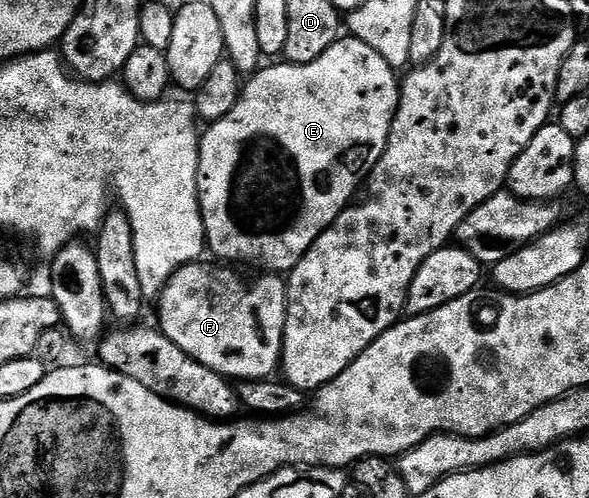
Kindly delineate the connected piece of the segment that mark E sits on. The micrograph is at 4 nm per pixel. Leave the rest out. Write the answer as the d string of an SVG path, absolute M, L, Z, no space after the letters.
M352 37L338 39L335 45L331 45L331 49L327 49L327 53L323 53L323 57L310 63L288 61L278 63L281 63L278 67L262 66L242 86L235 109L231 109L231 113L227 113L227 117L210 123L204 128L199 139L201 152L197 166L197 196L201 206L208 250L214 251L221 258L218 260L224 261L226 264L250 263L253 267L262 267L260 270L265 273L292 271L295 265L299 265L299 261L305 256L307 249L311 249L311 245L315 245L317 238L345 212L346 207L354 202L353 194L360 187L362 190L369 174L375 169L379 157L383 157L383 153L387 149L391 125L401 100L401 83L398 72L391 65L387 65L387 61L383 61L383 57L379 57L379 53L375 53L375 49L371 49L371 45L363 45L363 41Z

